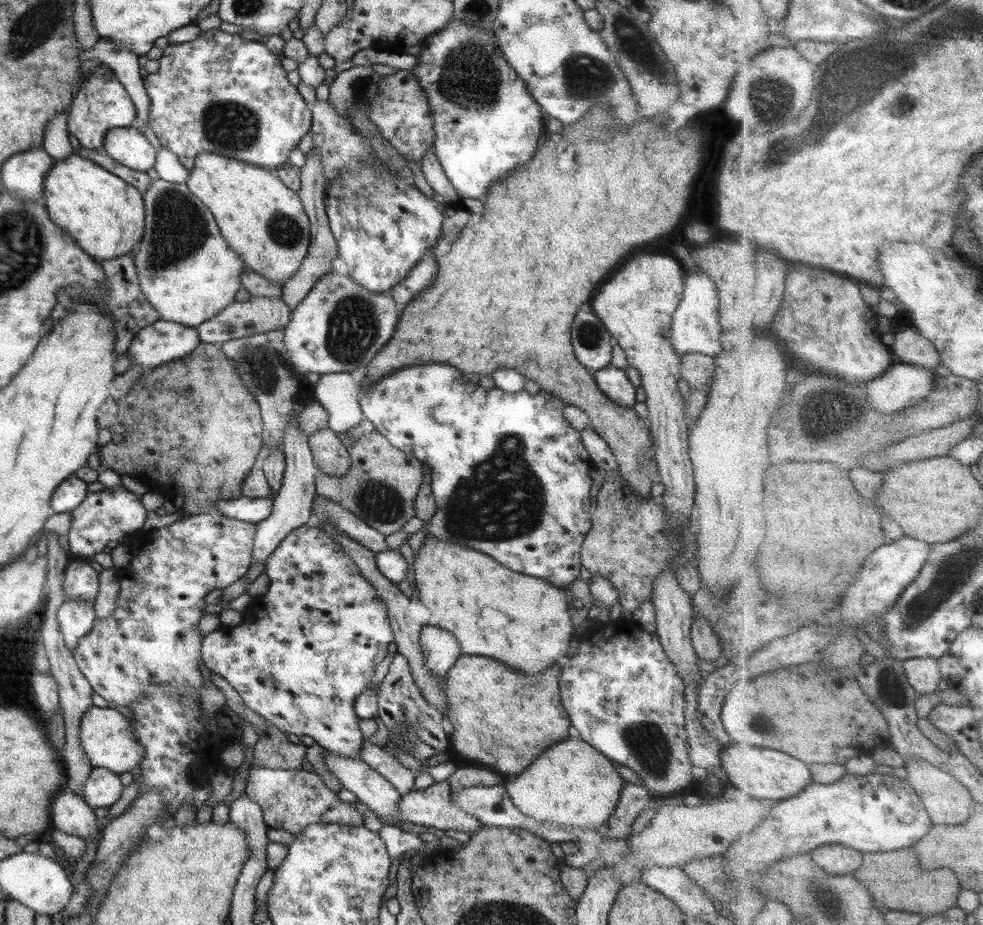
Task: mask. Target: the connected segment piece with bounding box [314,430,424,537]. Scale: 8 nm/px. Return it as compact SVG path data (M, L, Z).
M376 430L362 435L347 450L351 458L350 469L344 475L318 473L316 484L314 484L316 485L316 494L338 502L342 508L350 510L352 514L386 537L399 532L411 518L416 517L415 500L420 492L420 484L424 482L424 474L422 473L424 466L412 454L402 452L392 446L389 439Z

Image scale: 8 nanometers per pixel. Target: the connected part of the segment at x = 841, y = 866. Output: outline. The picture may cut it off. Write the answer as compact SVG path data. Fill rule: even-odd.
M826 844L813 851L814 860L832 875L856 874L864 866L864 854L844 844Z

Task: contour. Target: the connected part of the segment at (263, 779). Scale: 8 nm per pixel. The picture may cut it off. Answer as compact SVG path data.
M251 767L249 775L244 794L260 806L263 819L269 827L282 828L299 835L304 827L316 823L364 825L364 818L355 806L340 800L337 792L330 790L314 770L269 770Z

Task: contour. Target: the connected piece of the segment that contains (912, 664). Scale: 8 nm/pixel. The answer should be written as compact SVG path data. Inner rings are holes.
M912 658L905 661L904 666L912 686L920 695L939 692L944 674L938 658Z

